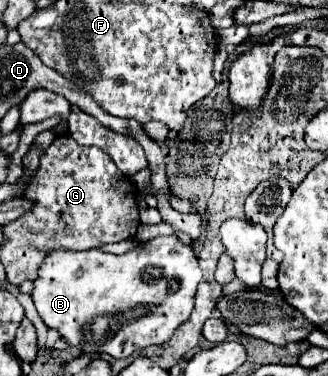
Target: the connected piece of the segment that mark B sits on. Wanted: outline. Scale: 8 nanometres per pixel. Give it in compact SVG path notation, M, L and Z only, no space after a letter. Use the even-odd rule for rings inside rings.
M172 234L156 236L120 256L100 250L54 250L34 280L32 300L44 324L56 328L70 346L126 358L140 348L170 340L172 330L194 308L198 282L200 268L194 266L194 250ZM98 320L104 322L100 328Z

